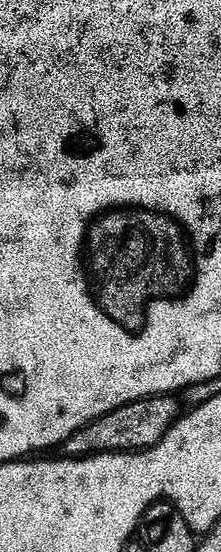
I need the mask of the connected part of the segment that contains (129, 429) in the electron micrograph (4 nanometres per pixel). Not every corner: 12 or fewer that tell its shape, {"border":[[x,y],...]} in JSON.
{"border":[[154,395],[73,433],[69,459],[147,451],[175,426],[180,402]]}

